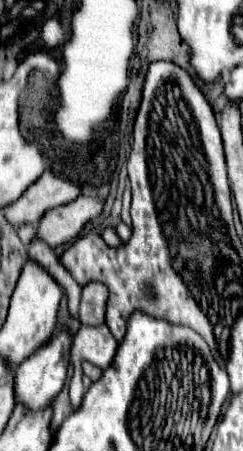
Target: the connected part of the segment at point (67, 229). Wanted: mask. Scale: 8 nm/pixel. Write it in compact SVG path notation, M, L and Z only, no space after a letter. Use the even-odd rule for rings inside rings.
M79 196L77 200L65 206L45 212L37 228L37 238L47 242L51 248L57 248L73 240L81 232L83 224L99 216L101 210L103 210L103 200Z

